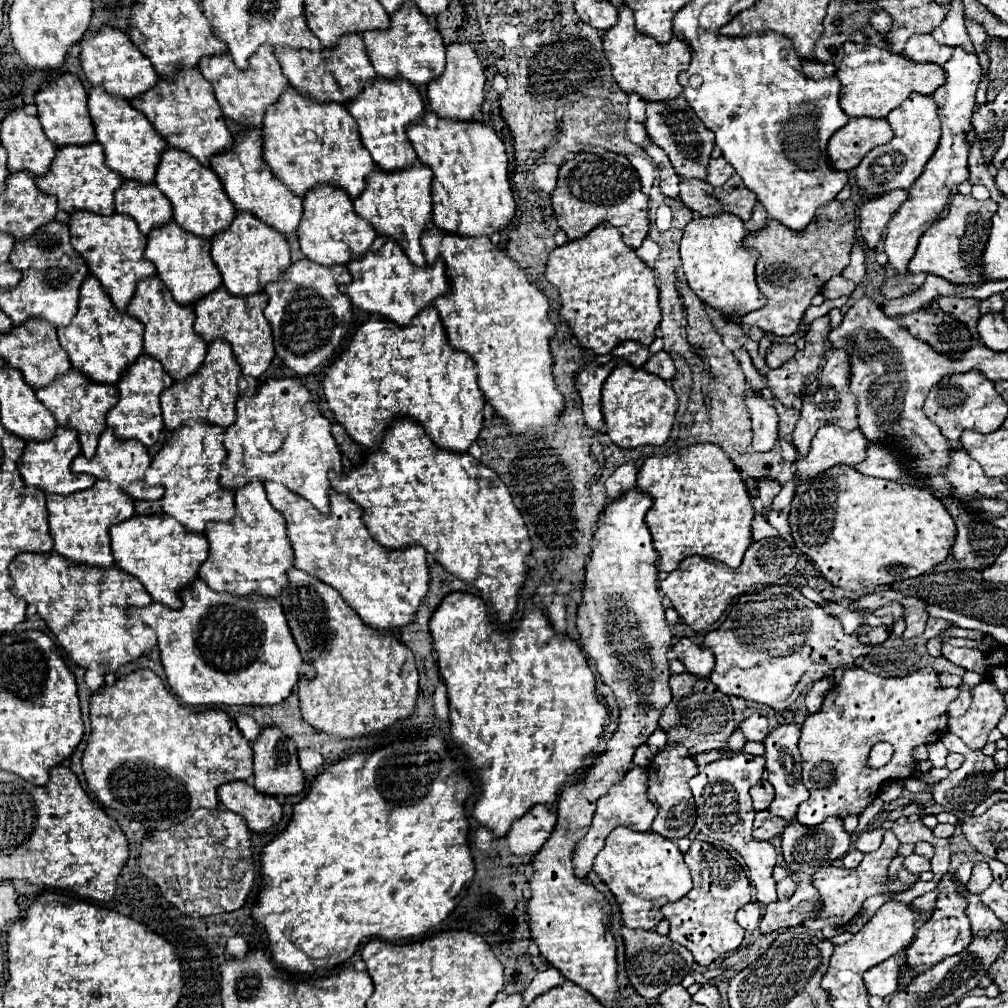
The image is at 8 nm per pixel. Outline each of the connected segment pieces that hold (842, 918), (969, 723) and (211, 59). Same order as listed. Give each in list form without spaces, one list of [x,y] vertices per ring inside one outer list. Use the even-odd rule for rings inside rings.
[[[884,830],[884,840],[882,840],[882,846],[876,850],[876,852],[870,852],[870,854],[864,854],[862,862],[848,870],[848,868],[836,868],[836,866],[826,866],[822,870],[816,872],[816,876],[812,878],[812,884],[816,886],[816,890],[820,892],[820,902],[822,902],[822,912],[818,918],[810,918],[806,920],[804,924],[812,930],[822,930],[824,926],[846,926],[862,908],[862,902],[868,898],[868,896],[874,896],[874,894],[884,894],[888,890],[898,890],[902,892],[902,884],[900,882],[886,882],[886,868],[890,866],[894,854],[896,854],[896,848],[898,848],[898,840],[896,836],[890,832],[890,830]]]
[[[982,682],[972,688],[970,710],[960,718],[949,718],[948,730],[962,738],[968,748],[980,750],[988,742],[988,732],[997,726],[1004,712],[1004,694],[990,682]]]
[[[264,44],[262,48],[258,48],[258,52],[254,52],[254,56],[250,58],[250,68],[246,72],[242,72],[240,68],[234,68],[234,62],[230,60],[230,56],[206,56],[206,60],[202,60],[202,64],[198,64],[202,76],[214,86],[214,94],[216,100],[222,108],[222,114],[226,118],[230,118],[232,122],[240,124],[240,126],[260,126],[264,112],[268,106],[276,104],[280,94],[290,86],[288,78],[284,76],[274,50]]]

